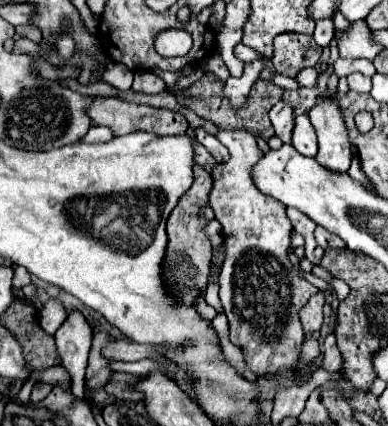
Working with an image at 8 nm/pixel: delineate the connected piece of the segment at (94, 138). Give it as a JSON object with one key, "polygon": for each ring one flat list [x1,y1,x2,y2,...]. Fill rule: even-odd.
{"polygon":[[96,125,96,127,90,127,90,131,84,135,82,141,86,141,86,143,106,143,110,139,114,139,114,133,108,127]]}

